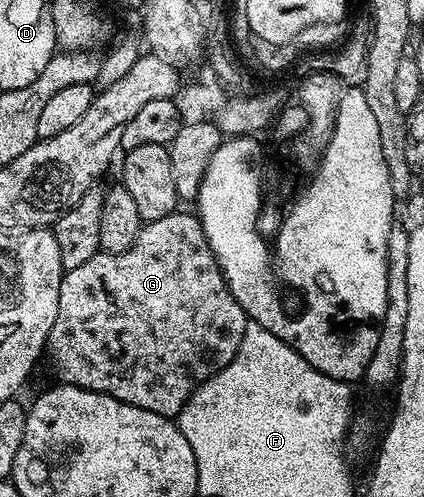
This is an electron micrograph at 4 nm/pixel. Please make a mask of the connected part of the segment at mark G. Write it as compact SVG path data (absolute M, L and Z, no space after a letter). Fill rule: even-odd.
M176 209L168 217L160 217L160 221L143 223L142 228L138 230L137 241L124 253L110 255L106 251L99 250L98 254L84 261L84 265L63 274L60 285L60 309L56 313L56 321L52 325L48 340L48 359L50 355L51 361L54 362L54 371L62 378L59 380L63 384L111 395L128 405L136 405L152 413L174 417L190 400L190 396L199 385L213 377L221 367L227 367L232 362L235 353L238 352L248 320L244 309L238 304L236 297L232 297L224 281L220 265L208 245L208 237L204 233L197 214L190 212L189 215L188 212L182 210Z

